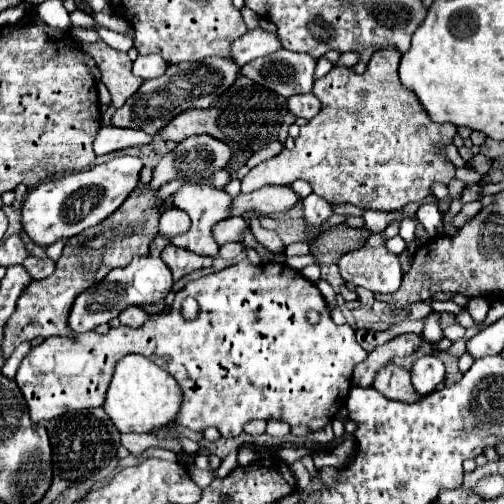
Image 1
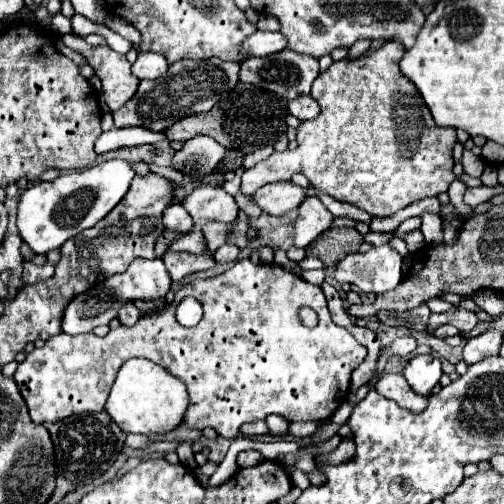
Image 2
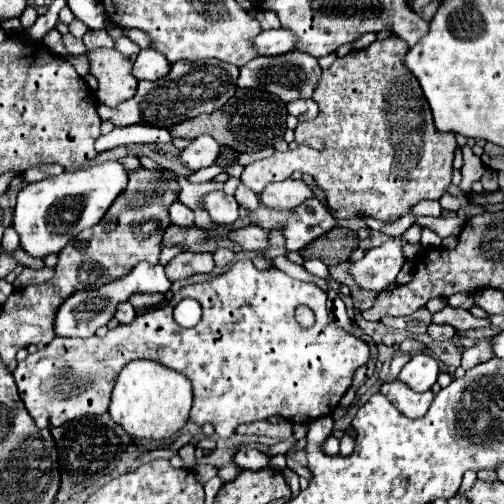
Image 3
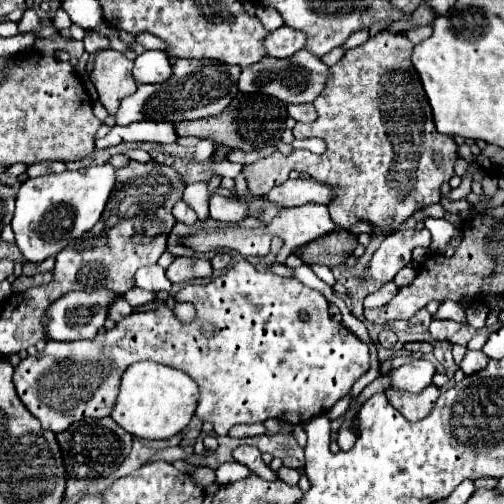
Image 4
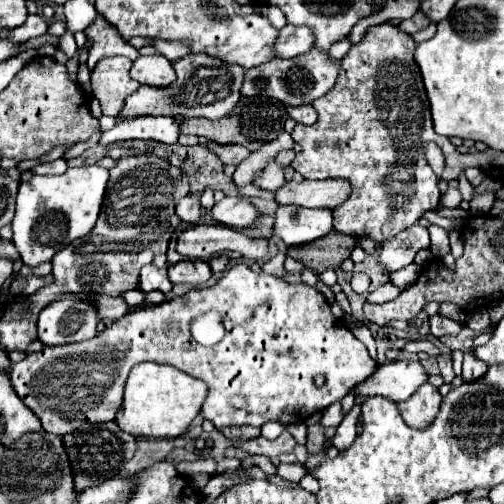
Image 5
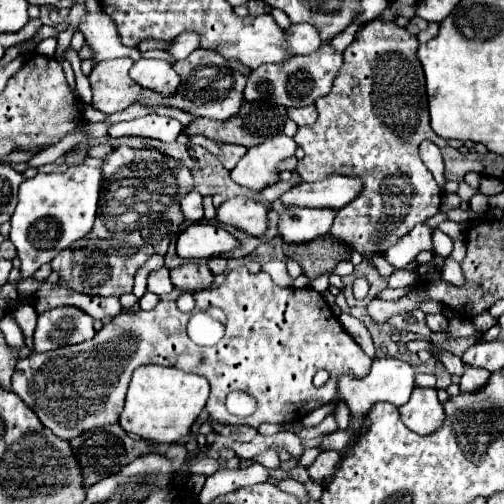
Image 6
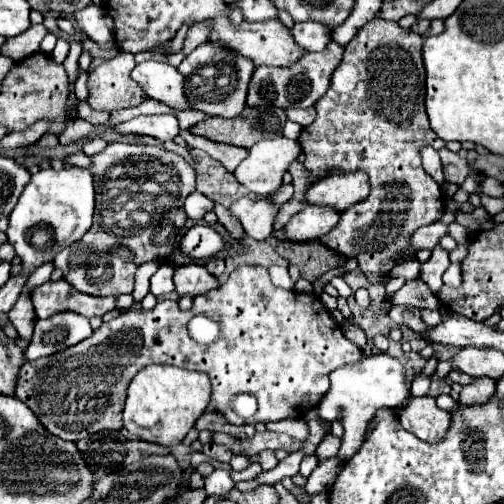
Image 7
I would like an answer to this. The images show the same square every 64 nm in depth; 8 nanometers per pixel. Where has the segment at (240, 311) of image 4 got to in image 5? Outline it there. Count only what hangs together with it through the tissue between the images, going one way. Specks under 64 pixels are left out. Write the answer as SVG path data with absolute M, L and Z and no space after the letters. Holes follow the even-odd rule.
M240 262L226 270L214 286L194 288L162 304L132 310L88 342L46 346L40 352L26 354L22 362L12 366L10 382L20 400L40 418L42 428L56 436L64 436L68 432L78 430L84 422L114 420L122 402L122 392L130 368L146 360L174 366L206 382L208 396L202 404L200 414L204 416L204 420L210 420L220 432L222 428L232 424L262 426L268 420L278 420L280 424L288 426L296 422L306 422L312 414L326 410L334 402L340 402L356 384L366 380L376 366L366 346L350 332L350 328L344 322L336 322L330 312L330 304L316 288L310 288L304 282L290 284L266 272L254 272L248 264ZM210 310L222 314L226 334L222 342L214 346L202 346L194 342L190 334L190 324L196 316L202 316ZM318 374L326 378L322 386L316 386ZM234 396L242 396L246 400L246 406L234 408L230 404Z

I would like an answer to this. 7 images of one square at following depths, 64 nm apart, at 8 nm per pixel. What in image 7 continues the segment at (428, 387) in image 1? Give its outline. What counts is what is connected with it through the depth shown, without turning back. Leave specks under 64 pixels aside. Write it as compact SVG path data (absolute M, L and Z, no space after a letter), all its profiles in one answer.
M388 354L364 356L364 360L358 364L338 368L330 374L330 382L332 382L332 386L326 392L326 396L322 398L322 402L316 406L316 412L318 412L318 418L322 418L322 420L342 418L344 436L342 436L342 448L338 452L340 460L348 460L352 454L358 452L360 444L364 442L366 426L374 418L376 408L382 408L382 406L398 408L410 396L404 366L400 364L400 360L396 360Z

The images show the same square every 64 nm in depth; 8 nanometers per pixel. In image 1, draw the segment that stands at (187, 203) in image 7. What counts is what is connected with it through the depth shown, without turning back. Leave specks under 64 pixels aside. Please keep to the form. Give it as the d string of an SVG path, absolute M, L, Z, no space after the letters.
M168 208L168 210L160 216L158 234L172 240L174 236L188 232L188 228L190 228L190 218L188 218L188 214L182 212L182 210L178 210L178 208Z

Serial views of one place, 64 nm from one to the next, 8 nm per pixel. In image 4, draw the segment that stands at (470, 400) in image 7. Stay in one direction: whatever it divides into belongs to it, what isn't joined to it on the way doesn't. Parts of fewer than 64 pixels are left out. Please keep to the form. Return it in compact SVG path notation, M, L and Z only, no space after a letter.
M474 350L474 352L466 352L460 368L464 370L464 374L474 374L482 370L486 364L488 364L488 356L484 356L482 350Z

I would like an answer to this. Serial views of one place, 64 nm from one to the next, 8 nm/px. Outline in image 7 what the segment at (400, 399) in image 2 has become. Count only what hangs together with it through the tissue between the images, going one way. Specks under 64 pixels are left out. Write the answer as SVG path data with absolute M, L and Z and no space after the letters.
M412 396L398 414L400 424L426 442L438 442L450 426L450 414L436 406L432 396Z

